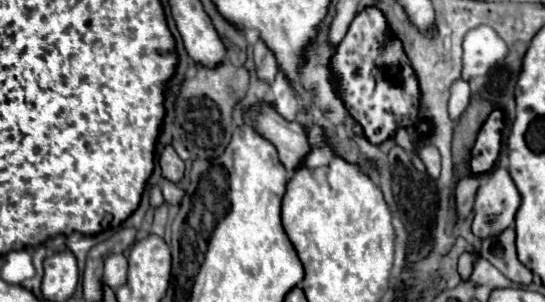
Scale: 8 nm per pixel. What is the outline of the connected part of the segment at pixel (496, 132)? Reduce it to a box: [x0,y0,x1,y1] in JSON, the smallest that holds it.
[470,109,504,173]

